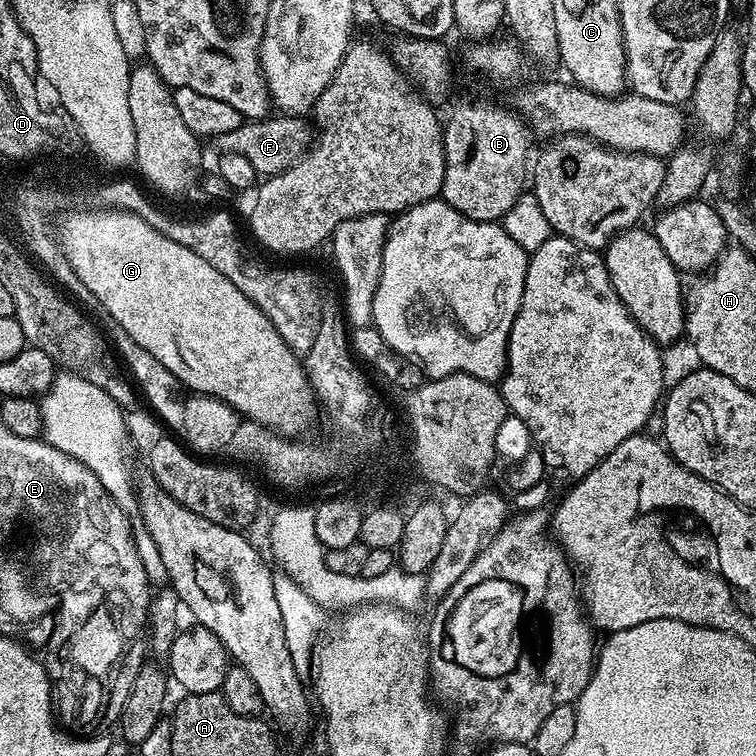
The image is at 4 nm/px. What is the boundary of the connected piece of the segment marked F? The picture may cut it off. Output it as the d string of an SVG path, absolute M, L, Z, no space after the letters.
M272 114L262 120L248 120L241 122L234 130L215 137L214 144L217 153L233 152L246 158L246 162L254 166L257 177L281 176L293 168L314 143L313 125L309 121L308 125L304 119L300 114Z

